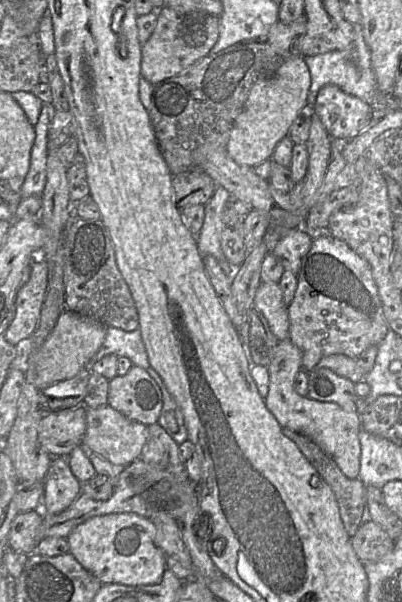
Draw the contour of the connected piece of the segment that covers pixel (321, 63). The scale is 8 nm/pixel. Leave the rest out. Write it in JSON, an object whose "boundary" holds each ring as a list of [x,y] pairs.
{"boundary":[[[356,24],[353,26],[354,39],[346,49],[305,57],[305,63],[311,78],[307,105],[311,105],[311,107],[314,105],[318,91],[327,84],[334,84],[340,87],[345,93],[362,100],[375,100],[378,91],[375,90],[374,76],[372,78],[367,50],[360,33],[361,25]]]}

